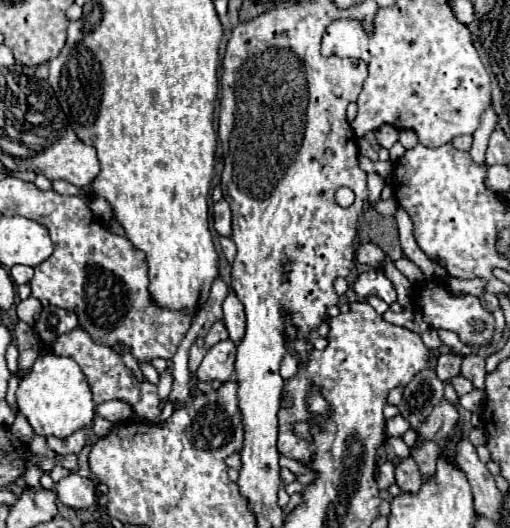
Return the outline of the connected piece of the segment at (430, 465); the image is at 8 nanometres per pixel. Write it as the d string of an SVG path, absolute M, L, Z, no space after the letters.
M421 442L415 448L411 448L411 458L417 462L421 476L425 480L429 480L435 474L439 456L441 456L441 448L435 442Z

